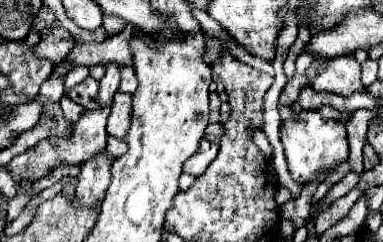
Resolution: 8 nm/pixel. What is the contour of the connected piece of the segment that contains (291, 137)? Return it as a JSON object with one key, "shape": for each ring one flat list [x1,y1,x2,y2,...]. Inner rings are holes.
{"shape":[[298,111,294,119,282,121,280,139,284,145,290,175,300,185,312,181,322,169,336,167,348,159,348,141,344,123,336,119,324,119,318,111]]}

